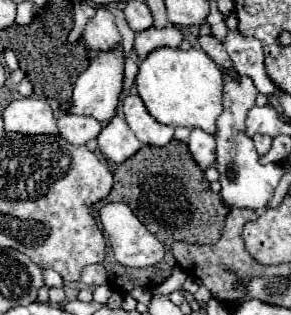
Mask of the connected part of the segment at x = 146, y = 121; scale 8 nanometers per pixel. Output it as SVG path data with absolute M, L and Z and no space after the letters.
M129 94L123 98L123 114L129 124L129 128L135 132L135 136L149 146L165 146L173 138L173 128L159 124L145 108L143 100L135 94Z

